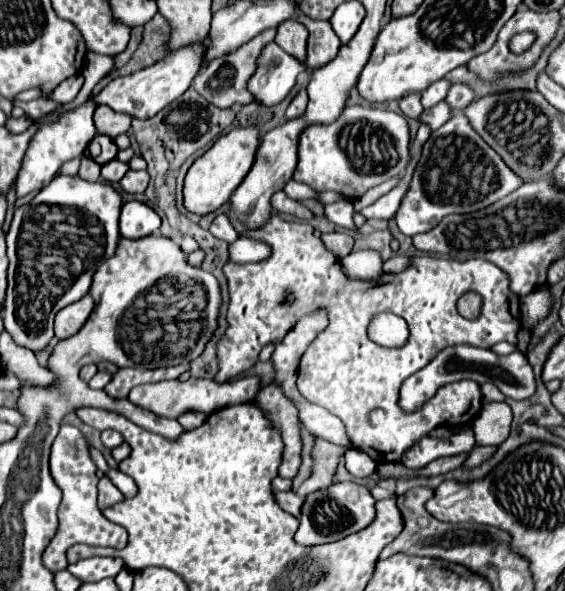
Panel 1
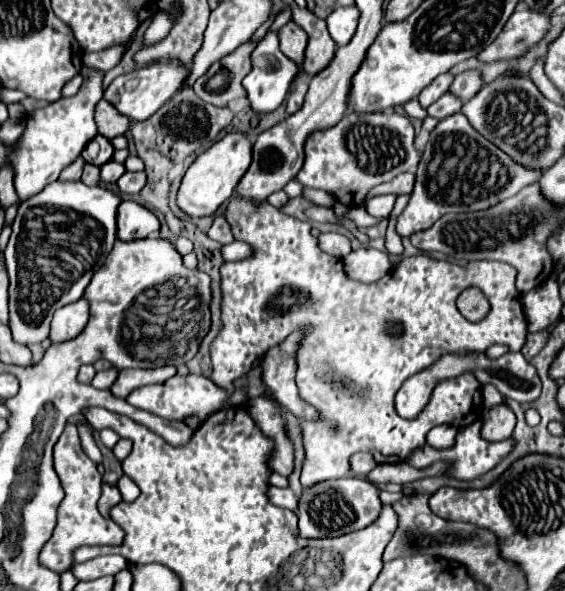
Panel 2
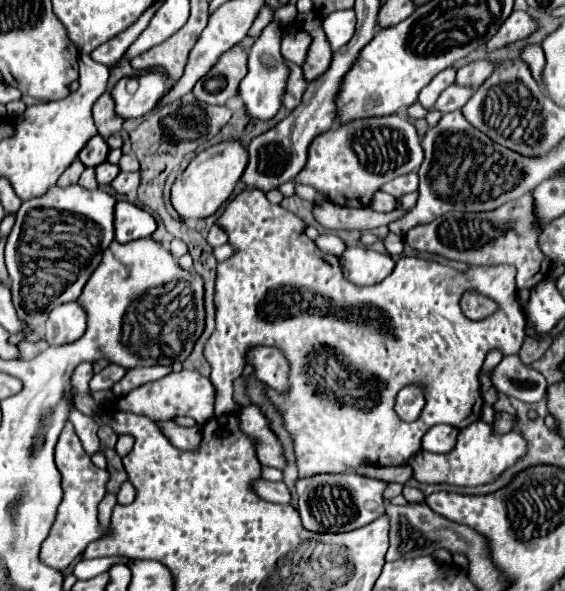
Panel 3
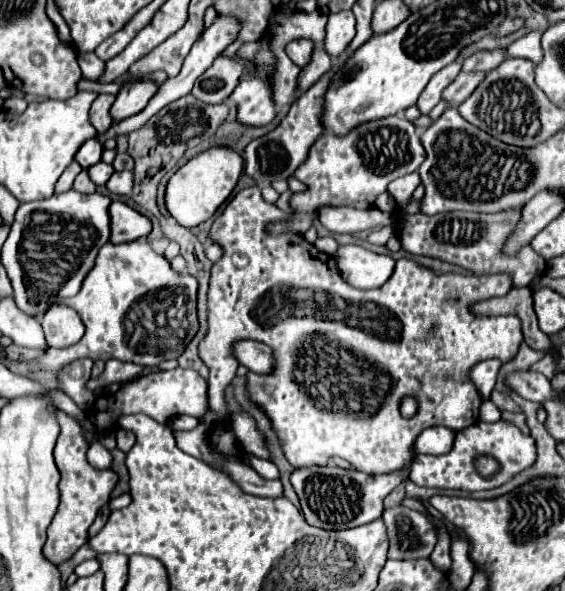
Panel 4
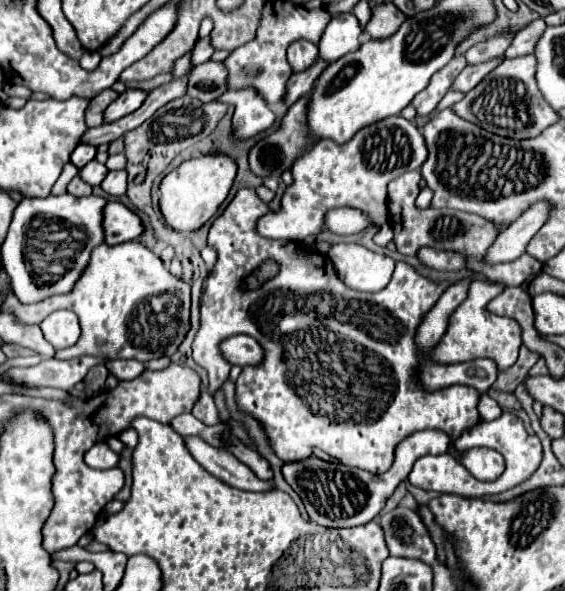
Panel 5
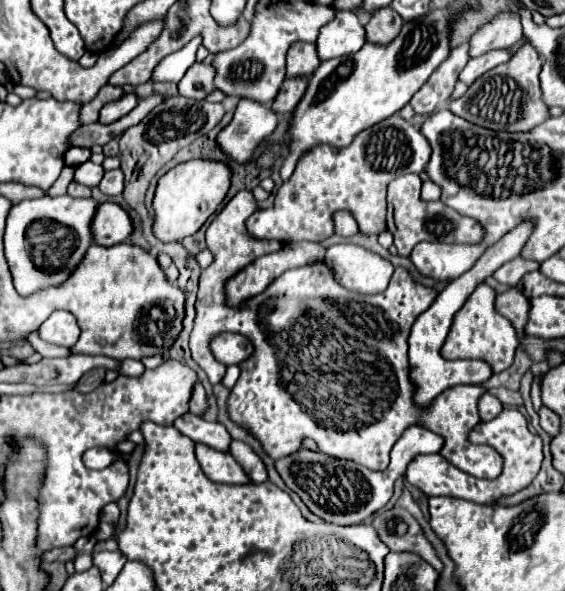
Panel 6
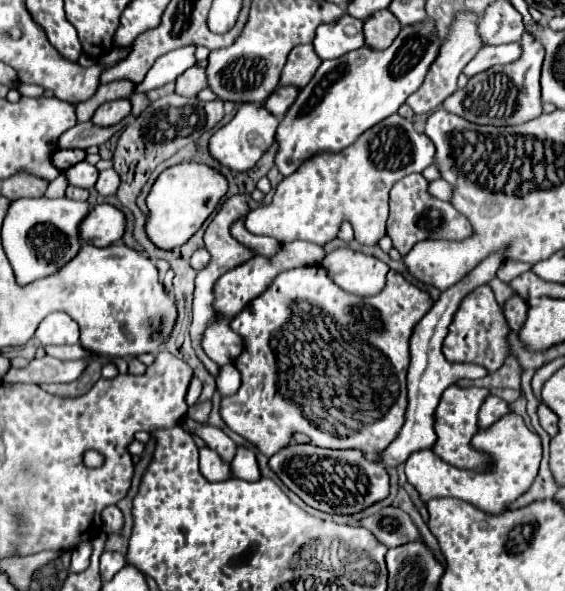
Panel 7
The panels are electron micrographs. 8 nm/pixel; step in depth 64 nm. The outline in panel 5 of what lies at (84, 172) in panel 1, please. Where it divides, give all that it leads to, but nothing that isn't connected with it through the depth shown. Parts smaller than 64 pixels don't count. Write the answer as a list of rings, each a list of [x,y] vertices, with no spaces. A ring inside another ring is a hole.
[[[76,176],[70,186],[68,186],[68,192],[74,194],[74,196],[90,196],[92,194],[92,186],[88,182],[84,182],[80,176]]]

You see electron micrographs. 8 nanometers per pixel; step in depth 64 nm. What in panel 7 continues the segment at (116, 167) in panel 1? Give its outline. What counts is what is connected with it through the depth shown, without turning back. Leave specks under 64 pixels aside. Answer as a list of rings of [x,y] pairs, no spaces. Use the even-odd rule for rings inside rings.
[[[80,162],[80,164],[74,164],[72,168],[66,170],[66,176],[68,176],[68,182],[72,186],[80,186],[80,188],[92,188],[98,180],[98,170],[96,166],[88,164],[88,162]]]

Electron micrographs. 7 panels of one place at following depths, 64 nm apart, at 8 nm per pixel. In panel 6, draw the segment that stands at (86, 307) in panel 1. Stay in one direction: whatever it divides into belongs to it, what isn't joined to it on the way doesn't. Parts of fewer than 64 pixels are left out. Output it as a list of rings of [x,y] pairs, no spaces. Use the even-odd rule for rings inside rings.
[[[56,310],[48,316],[48,320],[38,328],[38,334],[42,336],[42,340],[52,342],[56,346],[64,346],[70,348],[76,344],[78,336],[80,336],[80,328],[76,324],[76,318],[70,312],[64,310]]]

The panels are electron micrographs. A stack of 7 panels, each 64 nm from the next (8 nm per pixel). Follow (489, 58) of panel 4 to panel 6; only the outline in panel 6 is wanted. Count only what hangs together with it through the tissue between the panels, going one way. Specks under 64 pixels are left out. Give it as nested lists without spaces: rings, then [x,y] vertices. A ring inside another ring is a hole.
[[[498,14],[490,24],[482,26],[470,40],[470,58],[482,56],[490,50],[510,48],[522,38],[522,24],[518,14]]]

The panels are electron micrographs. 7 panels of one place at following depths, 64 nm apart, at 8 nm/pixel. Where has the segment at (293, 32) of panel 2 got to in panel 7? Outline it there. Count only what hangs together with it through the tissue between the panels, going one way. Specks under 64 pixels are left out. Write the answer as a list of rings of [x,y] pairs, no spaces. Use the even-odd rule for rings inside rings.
[[[312,44],[296,46],[288,54],[288,62],[282,70],[280,84],[298,84],[298,88],[304,88],[320,64],[322,64],[322,60],[314,52]]]

